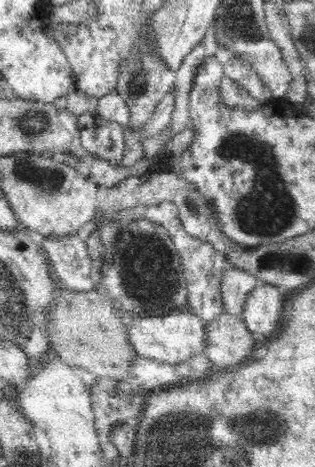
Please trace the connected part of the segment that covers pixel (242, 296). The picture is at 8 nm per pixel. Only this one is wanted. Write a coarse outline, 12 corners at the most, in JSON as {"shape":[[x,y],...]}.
{"shape":[[237,268],[224,273],[227,313],[241,315],[249,294],[263,284]]}

